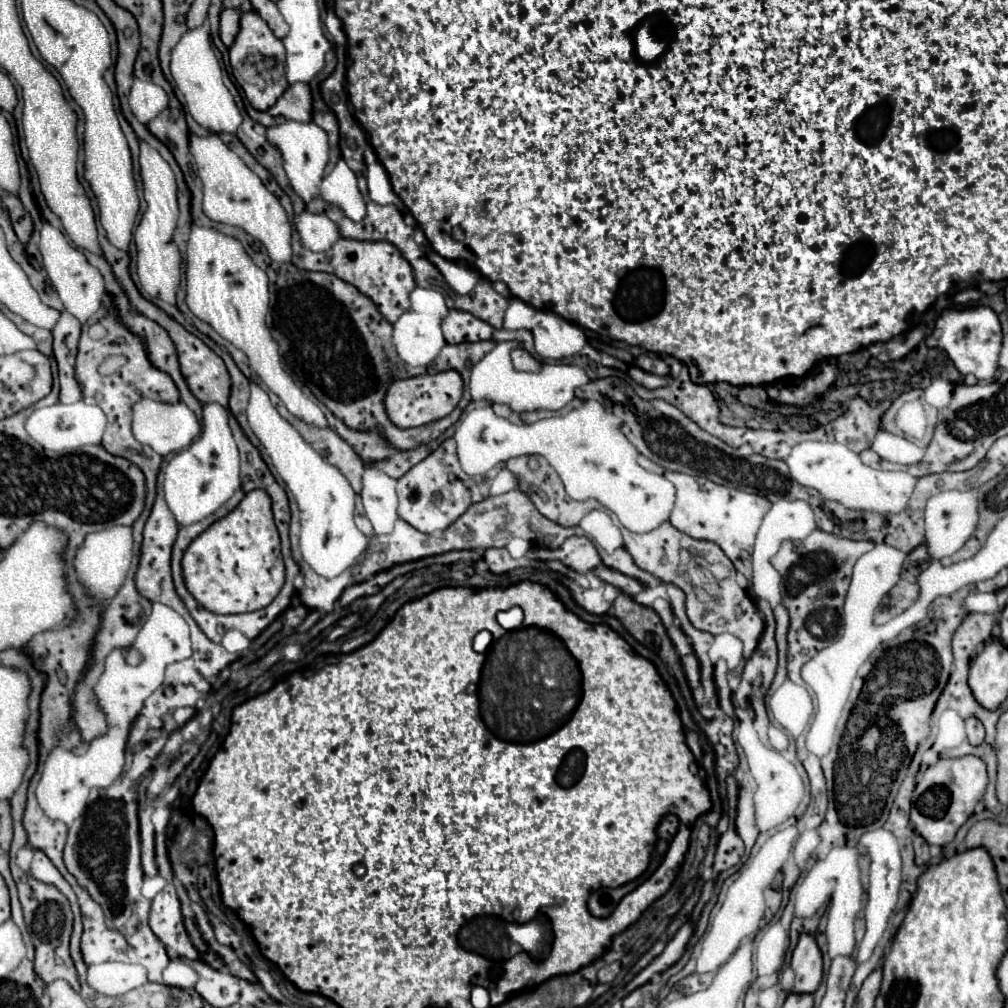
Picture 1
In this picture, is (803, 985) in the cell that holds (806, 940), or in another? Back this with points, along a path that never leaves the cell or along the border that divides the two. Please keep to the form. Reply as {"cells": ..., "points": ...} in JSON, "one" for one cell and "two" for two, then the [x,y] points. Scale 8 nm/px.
{"cells":"one","points":[[809,958],[804,985]]}

